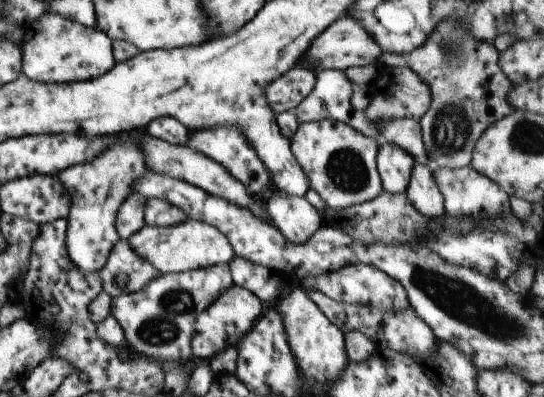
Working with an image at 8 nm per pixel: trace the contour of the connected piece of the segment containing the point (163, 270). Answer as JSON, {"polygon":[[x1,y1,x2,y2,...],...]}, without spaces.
{"polygon":[[192,219,176,226,153,227,144,226,136,234,127,238,130,248,150,262,160,274,178,274,188,270,196,270,229,263,235,256,228,238,218,228,211,224]]}

